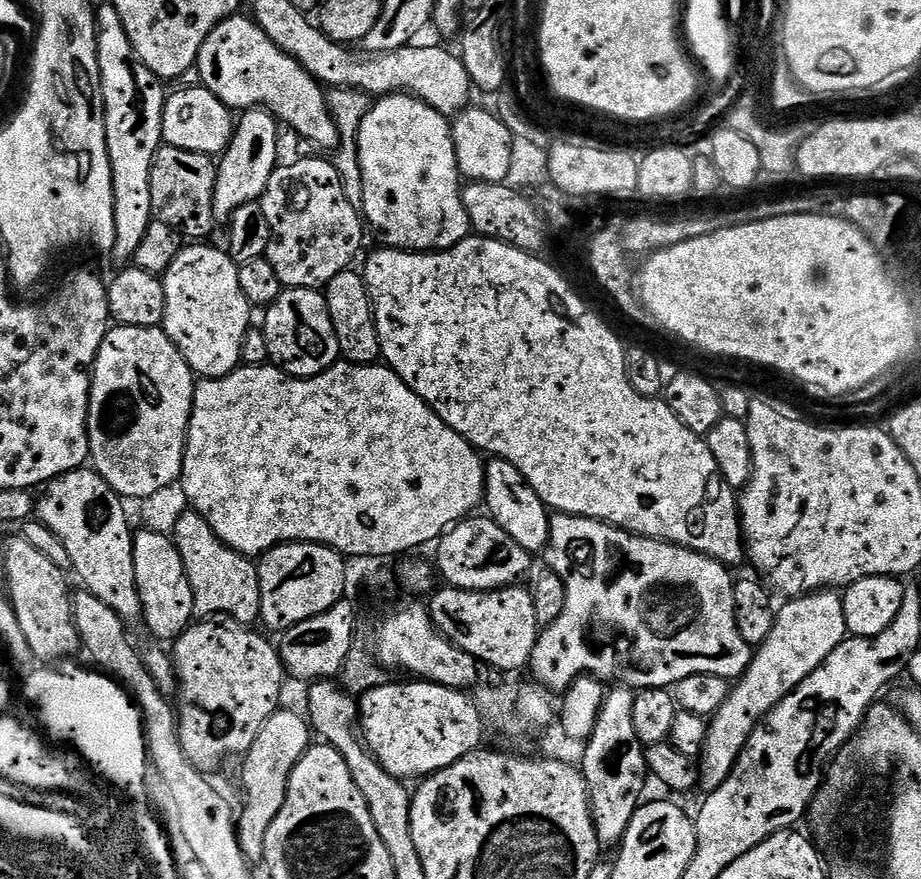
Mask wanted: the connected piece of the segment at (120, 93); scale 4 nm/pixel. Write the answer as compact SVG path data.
M110 2L95 9L96 41L98 42L98 70L100 71L100 85L104 99L104 121L106 122L106 150L110 154L110 170L112 171L112 185L114 186L116 237L111 255L120 260L131 261L136 255L138 246L142 246L142 238L152 224L154 213L150 198L150 170L154 166L154 158L164 144L162 138L162 114L166 99L165 81L138 58L130 38L126 34L126 26L122 26L122 14Z

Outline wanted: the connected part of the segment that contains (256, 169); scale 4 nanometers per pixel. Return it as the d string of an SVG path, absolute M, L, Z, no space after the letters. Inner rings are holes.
M249 108L241 116L235 121L232 141L219 157L216 170L214 210L220 222L227 221L242 206L257 203L278 167L281 129L276 117L266 108Z

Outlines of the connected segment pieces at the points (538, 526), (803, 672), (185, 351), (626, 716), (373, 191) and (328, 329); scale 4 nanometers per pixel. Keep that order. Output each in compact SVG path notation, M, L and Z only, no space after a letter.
M492 458L484 465L484 498L483 507L487 515L495 524L502 526L522 550L533 554L543 553L548 546L550 538L550 510L538 498L538 494L526 482L524 475L510 462L499 458Z
M821 590L807 596L793 597L777 609L774 629L766 642L760 644L753 653L752 662L743 676L729 691L728 698L711 717L708 724L707 740L698 762L698 782L703 791L717 789L732 773L737 758L744 752L750 734L778 702L789 696L802 681L809 677L838 648L849 635L843 597L834 590Z
M192 242L181 247L178 258L162 274L166 290L163 330L174 342L176 349L186 358L193 373L206 380L222 378L235 368L241 367L242 342L253 323L252 312L254 313L253 305L249 304L246 294L242 294L240 265L223 247L211 248L210 245L208 242Z
M627 686L609 687L601 704L597 725L582 748L582 771L588 787L588 801L592 807L592 821L605 849L615 849L624 839L630 818L634 818L642 803L640 795L650 781L646 746L638 738L638 734L634 734L635 697L636 692Z
M389 94L379 97L373 103L372 108L361 122L360 132L357 134L356 140L357 154L360 159L362 172L362 198L364 199L362 216L366 221L367 227L371 231L373 228L384 239L381 241L387 247L398 248L401 252L447 252L448 249L453 248L458 242L468 239L470 225L462 195L462 177L460 175L460 167L458 166L458 158L456 157L456 147L452 141L452 125L449 117L438 114L438 110L434 110L429 104L422 102L416 96Z
M284 288L280 297L268 305L263 316L269 361L288 375L301 378L317 376L341 359L338 334L334 334L334 322L330 322L330 310L323 291Z

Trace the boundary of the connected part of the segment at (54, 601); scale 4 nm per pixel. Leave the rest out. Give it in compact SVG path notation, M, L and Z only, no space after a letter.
M16 534L4 548L4 576L8 599L14 606L18 626L22 626L22 634L26 634L26 642L30 642L33 657L40 662L64 662L75 657L72 655L79 653L82 645L72 613L74 592L68 589L66 573L58 570L35 546L30 546L23 535Z

